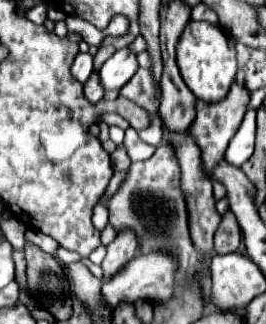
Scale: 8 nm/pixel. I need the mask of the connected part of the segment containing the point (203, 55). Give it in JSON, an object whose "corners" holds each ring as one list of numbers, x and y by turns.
{"corners":[[189,20,177,42,177,66,191,92,205,102,219,102,227,96,237,74,237,56,229,36,215,24]]}

